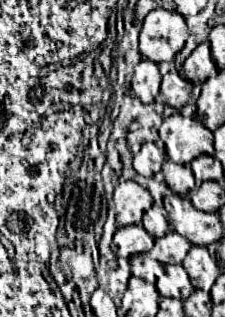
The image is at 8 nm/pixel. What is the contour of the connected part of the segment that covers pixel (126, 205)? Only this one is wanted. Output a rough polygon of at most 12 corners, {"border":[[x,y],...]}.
{"border":[[133,180],[115,188],[117,226],[141,224],[153,198]]}

